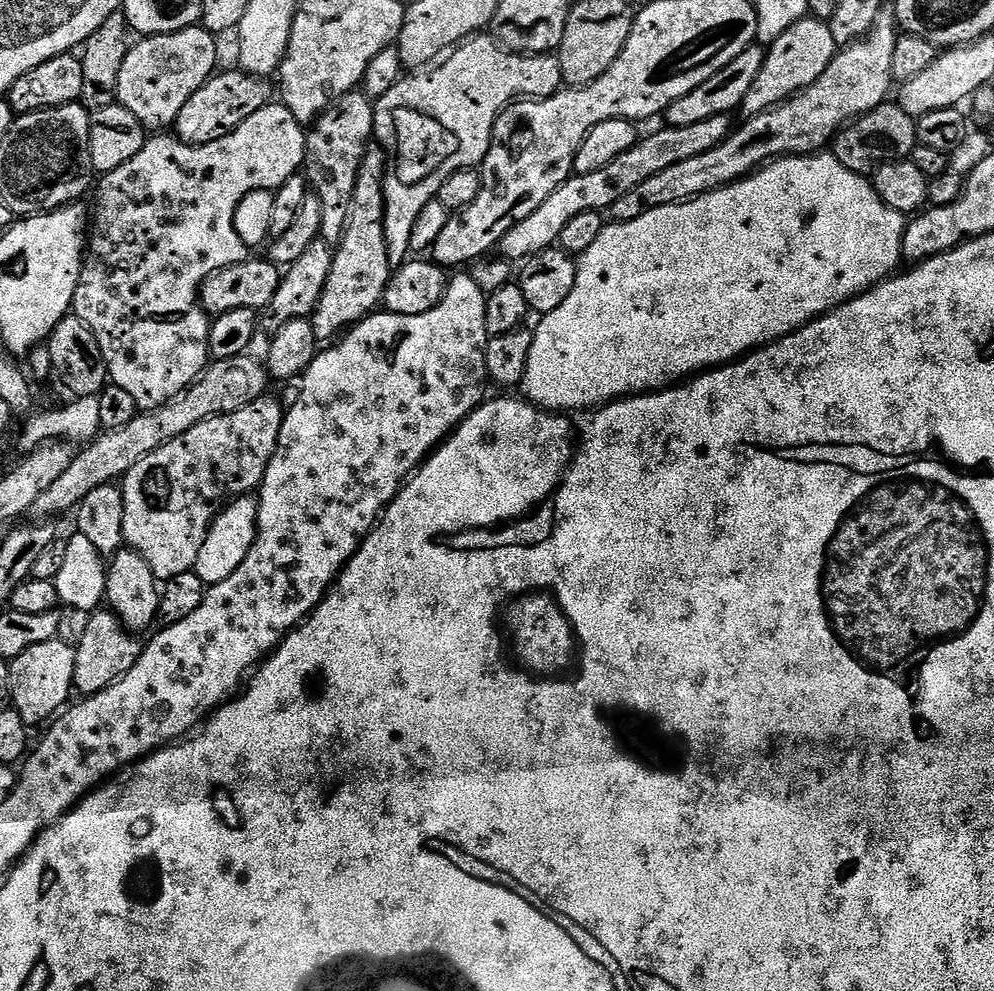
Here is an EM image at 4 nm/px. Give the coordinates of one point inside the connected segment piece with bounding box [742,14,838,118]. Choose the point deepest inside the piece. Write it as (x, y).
(797, 59)

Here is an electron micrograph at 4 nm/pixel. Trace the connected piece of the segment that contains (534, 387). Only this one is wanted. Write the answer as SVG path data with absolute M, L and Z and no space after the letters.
M828 150L810 156L786 156L773 160L751 176L707 192L705 196L695 196L693 200L686 200L682 204L655 208L630 222L609 223L602 234L598 234L590 250L578 257L574 290L570 290L570 298L566 298L558 310L543 313L539 317L540 325L535 325L522 385L523 399L549 412L571 414L599 408L614 400L623 400L625 396L658 392L661 388L673 387L701 372L731 364L758 348L775 344L783 336L797 332L804 325L819 320L825 312L833 312L847 300L861 296L887 280L901 267L905 227L905 213L886 206L886 202L882 202L876 192L873 181L868 176L859 176L846 170L846 166L842 166L836 155Z

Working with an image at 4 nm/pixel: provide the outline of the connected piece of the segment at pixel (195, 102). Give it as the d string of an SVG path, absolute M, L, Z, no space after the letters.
M241 70L217 71L197 92L190 94L190 102L182 106L182 114L178 114L174 125L176 139L184 144L205 144L230 134L239 124L246 122L250 114L262 110L273 99L274 88L268 83L267 79Z

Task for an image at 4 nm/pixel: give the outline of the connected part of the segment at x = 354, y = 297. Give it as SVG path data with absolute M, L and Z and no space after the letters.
M379 146L369 147L360 163L358 182L354 182L348 225L342 234L342 242L334 248L334 266L330 266L326 290L322 290L322 298L318 298L318 306L310 317L317 341L335 341L341 334L347 333L352 325L365 320L383 305L384 291L394 271L386 250L384 233L385 167L384 149Z

